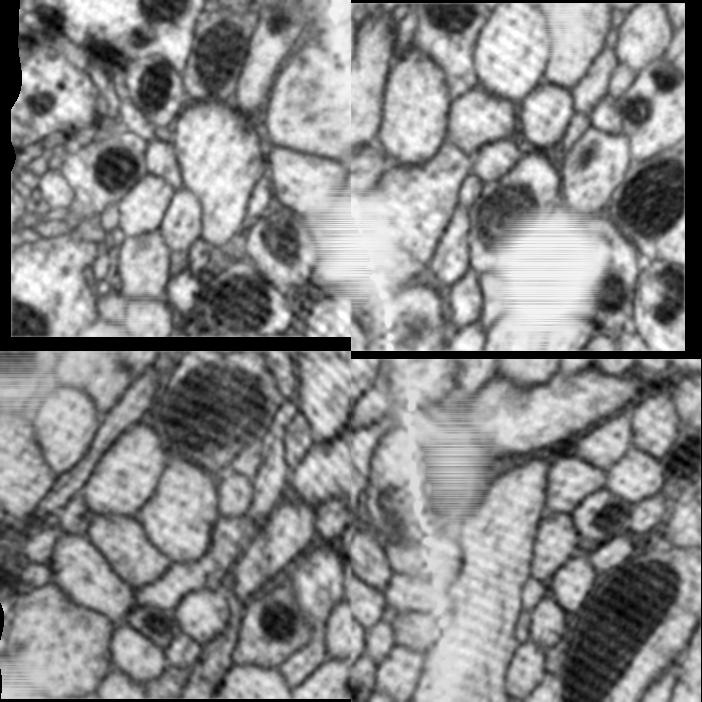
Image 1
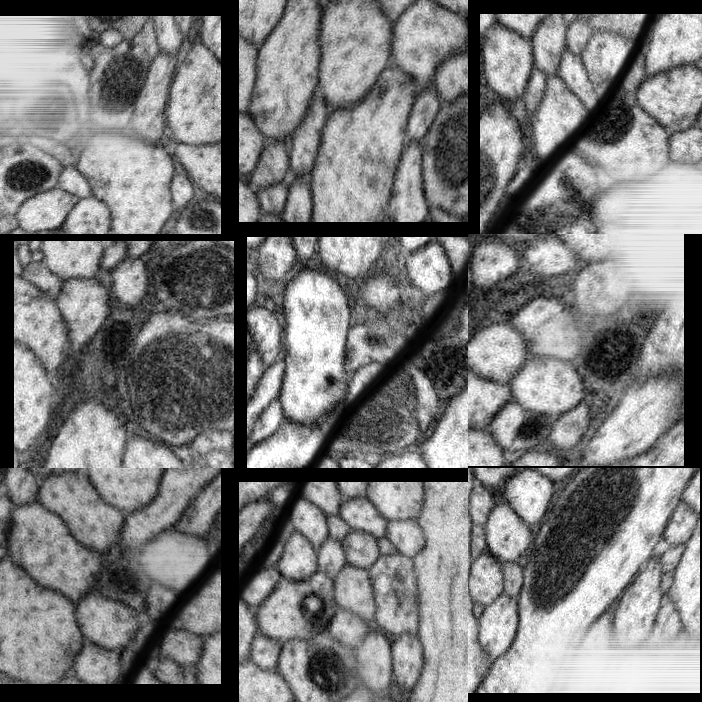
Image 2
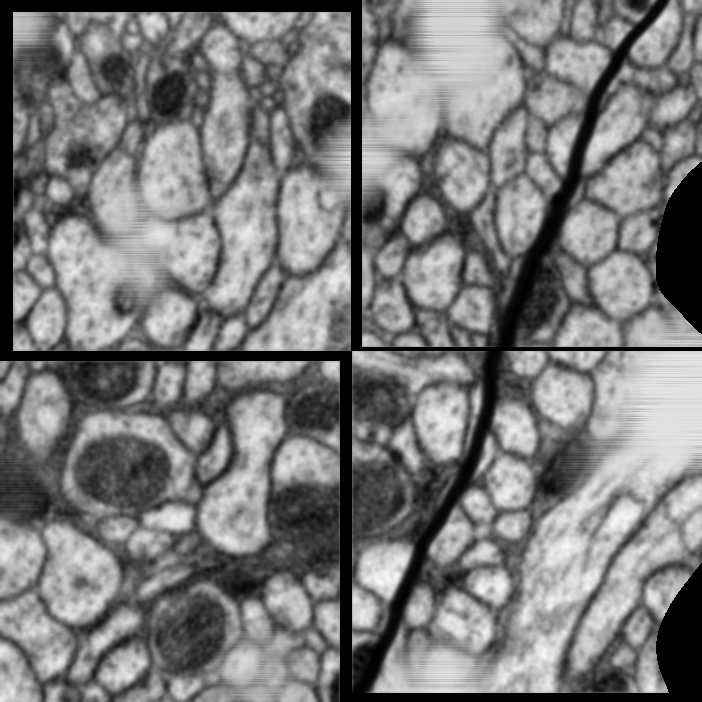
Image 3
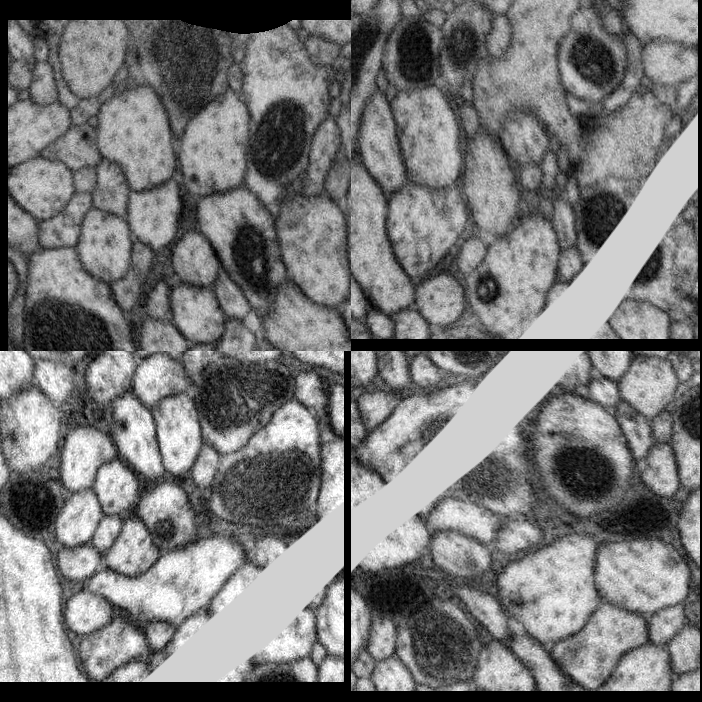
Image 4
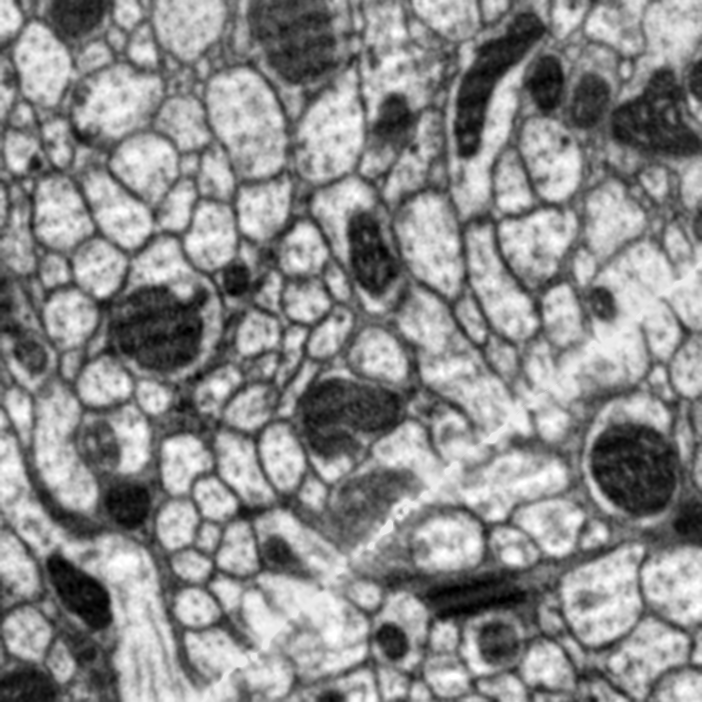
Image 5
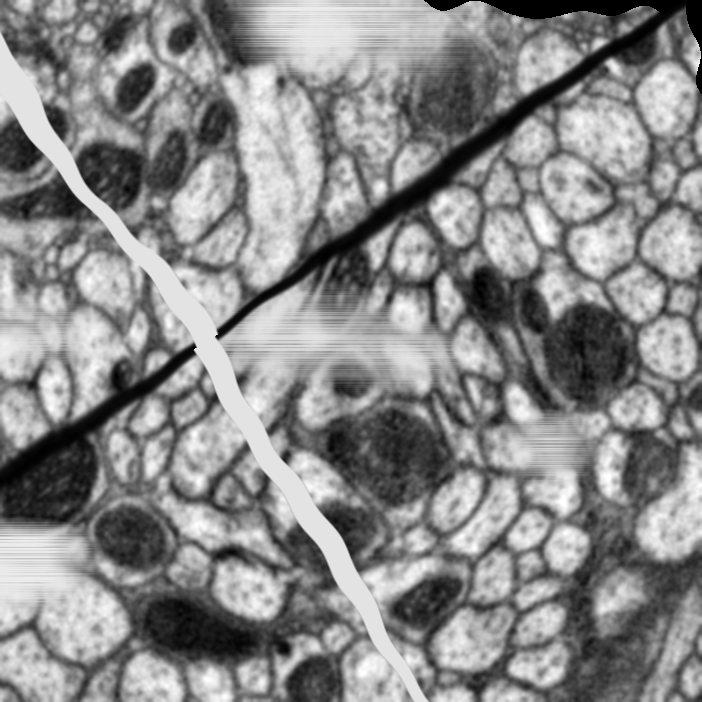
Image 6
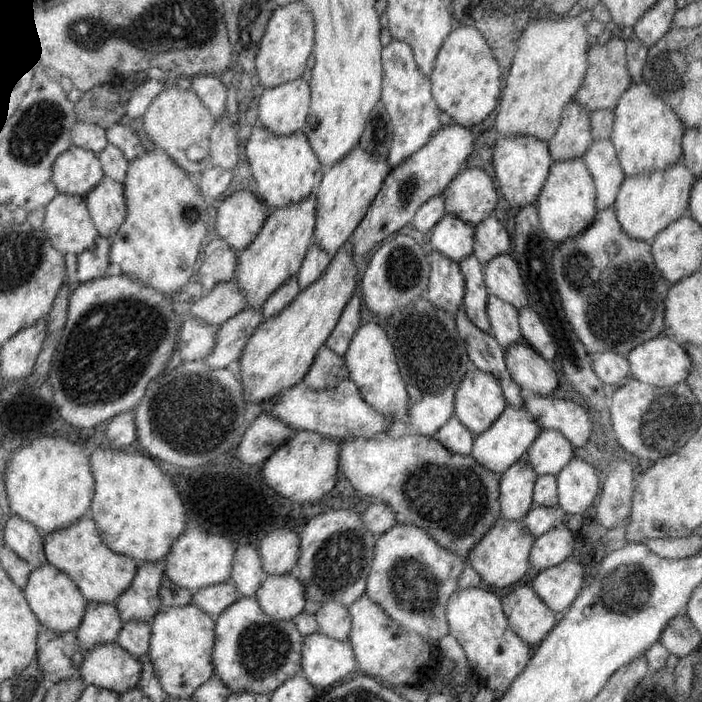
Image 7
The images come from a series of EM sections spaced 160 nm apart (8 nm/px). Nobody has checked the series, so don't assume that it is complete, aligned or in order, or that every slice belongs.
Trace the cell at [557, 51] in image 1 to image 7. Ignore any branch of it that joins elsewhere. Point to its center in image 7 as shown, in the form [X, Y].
[550, 63]

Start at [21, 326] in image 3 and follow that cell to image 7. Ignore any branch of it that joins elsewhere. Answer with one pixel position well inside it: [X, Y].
[66, 224]

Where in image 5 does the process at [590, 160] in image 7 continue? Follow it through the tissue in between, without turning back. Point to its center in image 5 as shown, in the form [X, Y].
[174, 216]

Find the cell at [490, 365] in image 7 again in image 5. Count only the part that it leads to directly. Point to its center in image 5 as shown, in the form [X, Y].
[293, 393]

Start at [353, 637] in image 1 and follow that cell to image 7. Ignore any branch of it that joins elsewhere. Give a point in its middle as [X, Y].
[281, 596]

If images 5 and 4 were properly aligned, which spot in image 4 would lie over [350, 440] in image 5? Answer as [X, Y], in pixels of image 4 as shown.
[242, 424]

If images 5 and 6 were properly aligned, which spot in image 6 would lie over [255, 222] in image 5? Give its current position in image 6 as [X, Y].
[463, 211]

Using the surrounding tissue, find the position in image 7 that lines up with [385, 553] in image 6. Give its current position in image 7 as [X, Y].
[430, 434]

